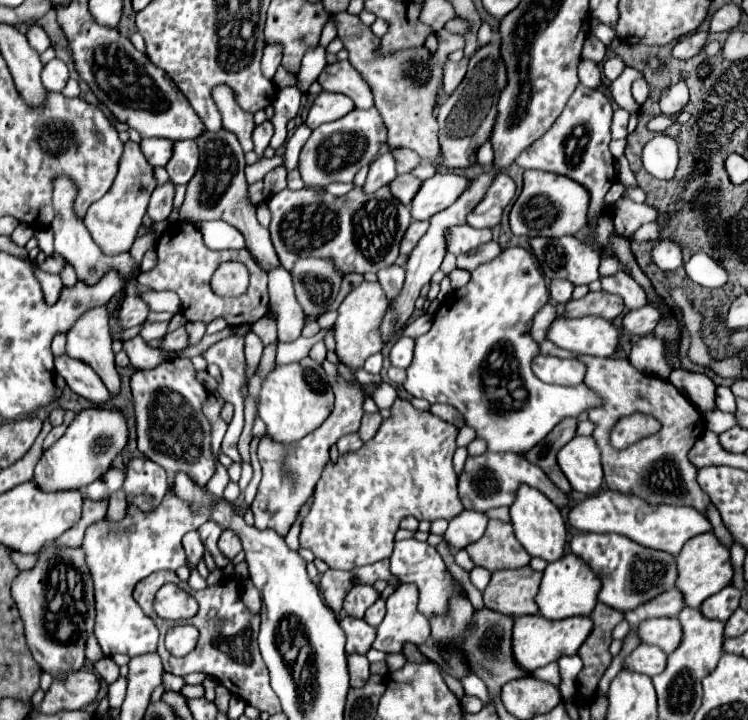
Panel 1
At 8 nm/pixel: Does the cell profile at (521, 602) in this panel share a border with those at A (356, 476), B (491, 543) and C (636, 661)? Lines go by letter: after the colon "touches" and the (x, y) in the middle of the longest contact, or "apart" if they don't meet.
A: apart
B: touches (509, 568)
C: apart

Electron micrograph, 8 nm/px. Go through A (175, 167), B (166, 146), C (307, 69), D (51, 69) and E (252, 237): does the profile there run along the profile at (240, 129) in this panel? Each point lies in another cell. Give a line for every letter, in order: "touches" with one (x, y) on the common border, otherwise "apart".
A: apart
B: apart
C: apart
D: apart
E: touches (235, 137)

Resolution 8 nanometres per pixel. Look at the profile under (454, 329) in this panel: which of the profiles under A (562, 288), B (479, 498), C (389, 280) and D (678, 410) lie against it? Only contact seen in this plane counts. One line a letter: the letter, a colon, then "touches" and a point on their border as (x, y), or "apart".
A: touches (549, 292)
B: touches (506, 451)
C: apart
D: touches (594, 394)

